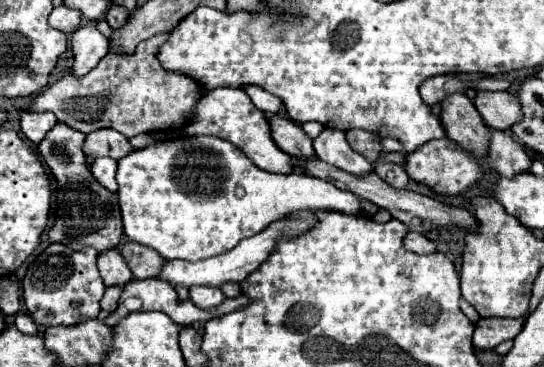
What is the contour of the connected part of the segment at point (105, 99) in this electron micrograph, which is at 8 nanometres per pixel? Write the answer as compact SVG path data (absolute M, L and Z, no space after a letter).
M160 33L142 41L132 55L116 53L116 47L112 47L112 51L86 77L76 79L68 73L52 87L46 87L28 111L52 111L60 123L82 133L110 127L126 137L134 137L148 131L174 131L182 127L196 101L202 97L202 87L186 75L174 75L160 67L156 51L166 37L166 33Z

